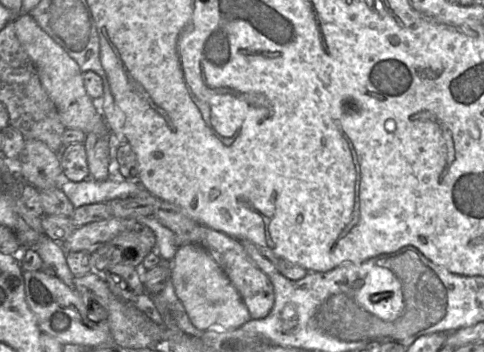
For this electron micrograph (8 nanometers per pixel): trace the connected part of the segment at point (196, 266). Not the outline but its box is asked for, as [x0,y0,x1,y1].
[171,244,251,330]

